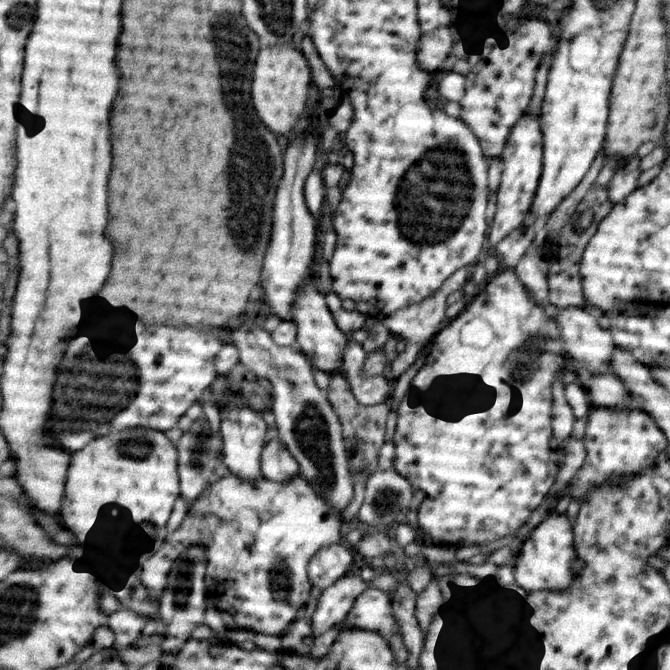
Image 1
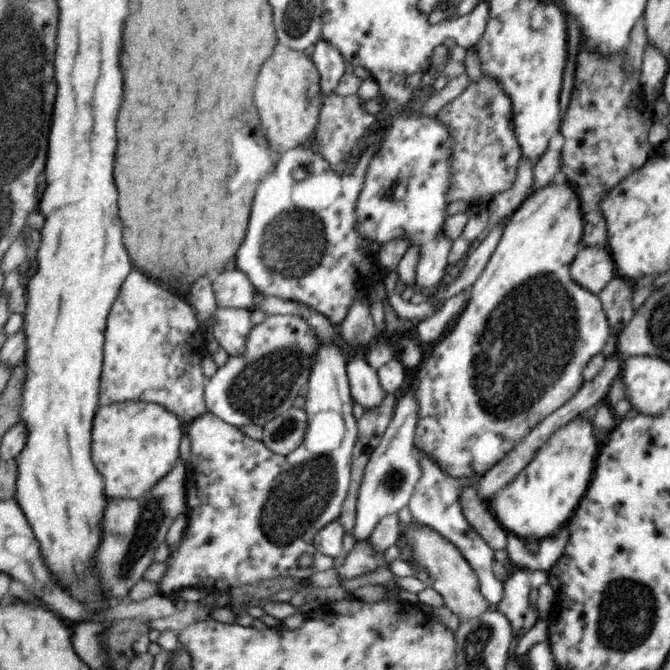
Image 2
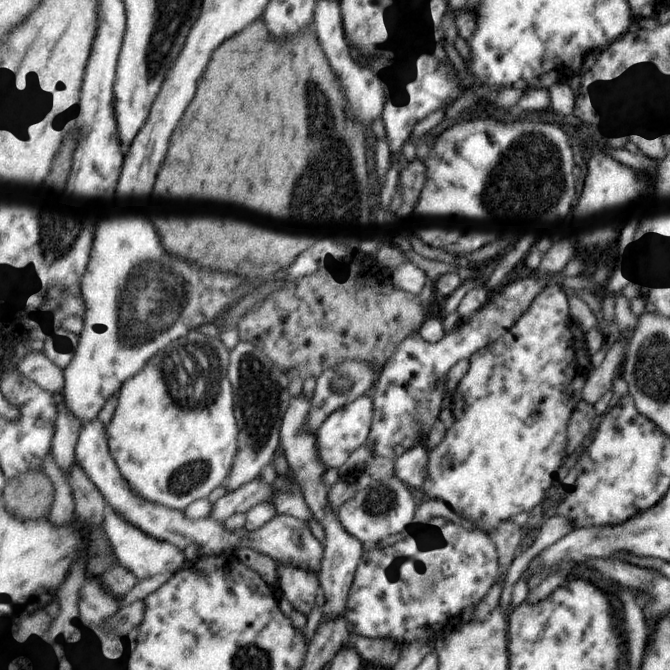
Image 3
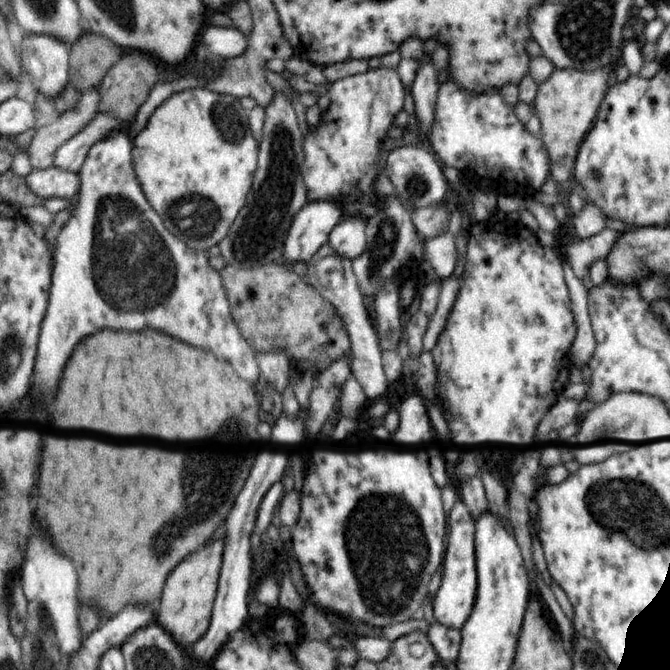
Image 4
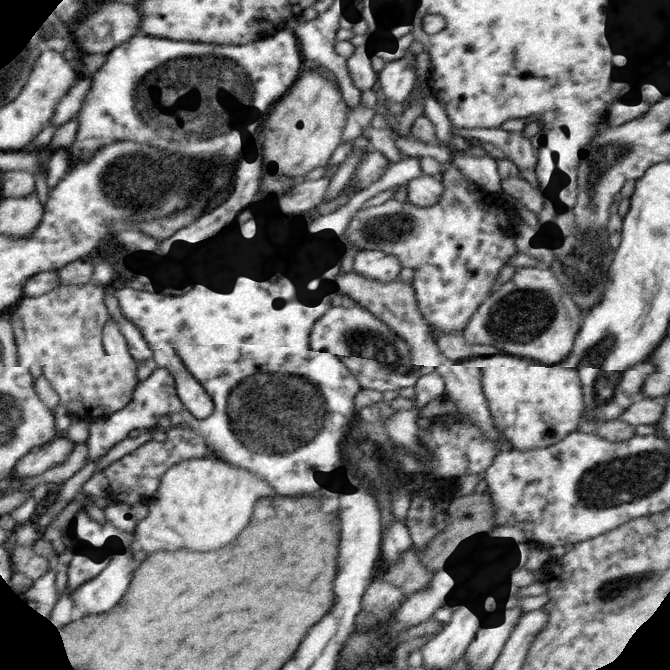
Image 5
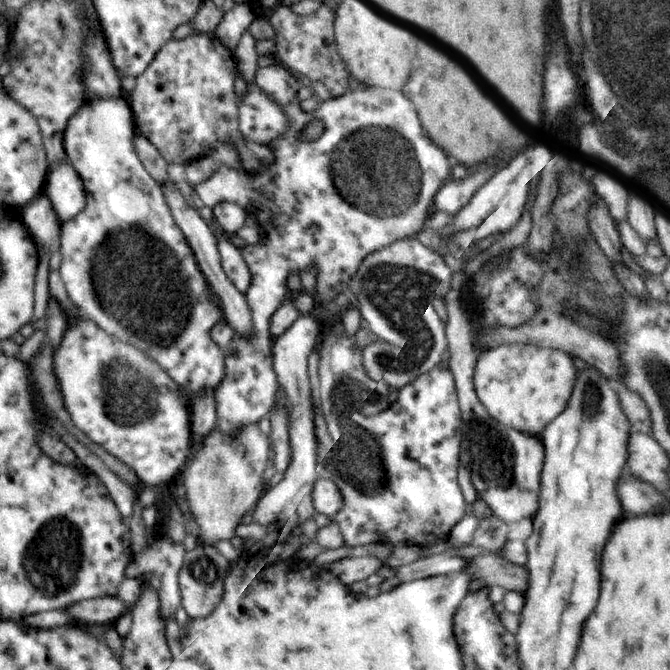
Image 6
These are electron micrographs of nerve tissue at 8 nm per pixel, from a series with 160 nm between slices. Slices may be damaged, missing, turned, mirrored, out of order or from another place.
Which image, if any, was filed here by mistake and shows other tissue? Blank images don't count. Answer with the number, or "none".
none

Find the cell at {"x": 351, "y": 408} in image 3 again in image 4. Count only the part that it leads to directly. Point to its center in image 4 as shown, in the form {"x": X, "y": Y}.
{"x": 350, "y": 240}

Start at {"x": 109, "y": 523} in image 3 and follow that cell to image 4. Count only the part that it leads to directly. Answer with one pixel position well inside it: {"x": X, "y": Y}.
{"x": 227, "y": 43}

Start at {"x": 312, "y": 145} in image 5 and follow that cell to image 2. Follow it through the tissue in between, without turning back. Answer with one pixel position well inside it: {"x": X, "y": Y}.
{"x": 451, "y": 575}

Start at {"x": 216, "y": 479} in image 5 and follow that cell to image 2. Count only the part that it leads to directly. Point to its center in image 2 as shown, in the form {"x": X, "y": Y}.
{"x": 290, "y": 99}

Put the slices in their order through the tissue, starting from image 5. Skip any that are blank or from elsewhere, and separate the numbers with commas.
5, 6, 2, 1, 4, 3

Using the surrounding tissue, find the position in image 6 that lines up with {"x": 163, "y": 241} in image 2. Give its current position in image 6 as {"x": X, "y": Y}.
{"x": 506, "y": 153}

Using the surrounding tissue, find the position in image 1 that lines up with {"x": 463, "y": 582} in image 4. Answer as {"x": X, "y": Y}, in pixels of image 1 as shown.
{"x": 525, "y": 180}

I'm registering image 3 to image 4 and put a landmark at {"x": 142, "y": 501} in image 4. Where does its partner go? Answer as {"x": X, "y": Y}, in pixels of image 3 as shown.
{"x": 279, "y": 107}

